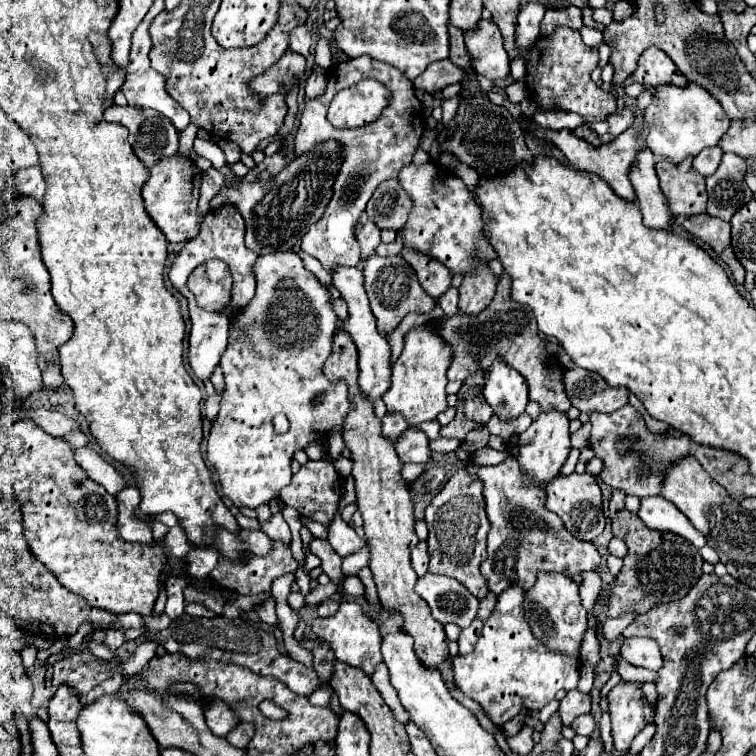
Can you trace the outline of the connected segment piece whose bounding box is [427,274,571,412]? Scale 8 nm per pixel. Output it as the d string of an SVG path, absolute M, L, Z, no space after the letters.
M503 274L497 294L479 316L463 314L461 310L455 316L443 316L441 320L427 324L433 326L433 330L451 346L453 358L447 372L449 380L463 382L475 372L487 374L495 362L495 358L501 358L507 366L513 366L529 384L529 398L539 402L543 410L561 410L567 412L571 408L571 402L565 396L563 390L563 368L555 364L555 358L549 356L545 350L539 348L539 334L537 334L537 322L531 312L531 308L521 306L509 298L511 280L507 274Z

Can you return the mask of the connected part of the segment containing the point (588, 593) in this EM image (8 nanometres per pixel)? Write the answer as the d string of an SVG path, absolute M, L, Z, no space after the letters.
M595 571L582 572L582 583L579 585L579 595L582 605L588 610L589 616L588 627L597 626L595 618L592 615L592 610L598 598L598 593L602 589L602 579Z

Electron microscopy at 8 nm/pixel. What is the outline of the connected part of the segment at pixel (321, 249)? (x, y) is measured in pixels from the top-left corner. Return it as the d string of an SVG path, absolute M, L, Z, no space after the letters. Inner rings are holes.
M359 56L347 60L347 64L335 64L327 72L327 90L325 94L305 100L305 110L301 114L301 124L299 130L293 138L293 156L297 158L299 154L305 154L307 150L313 150L315 144L325 142L325 140L337 140L343 146L343 166L335 178L333 186L333 198L327 204L327 210L323 218L307 230L301 238L301 250L317 258L327 272L331 272L335 266L357 266L359 264L359 244L355 240L355 224L359 216L365 212L365 206L375 192L375 188L389 180L397 178L403 166L411 164L413 154L419 146L421 134L423 134L423 106L415 96L413 84L409 86L409 78L399 72L395 66L387 66L385 62L373 60L371 56ZM373 78L381 82L389 90L389 104L381 112L381 116L363 126L363 128L335 128L331 126L327 118L327 108L335 96L335 92L353 86L355 82Z

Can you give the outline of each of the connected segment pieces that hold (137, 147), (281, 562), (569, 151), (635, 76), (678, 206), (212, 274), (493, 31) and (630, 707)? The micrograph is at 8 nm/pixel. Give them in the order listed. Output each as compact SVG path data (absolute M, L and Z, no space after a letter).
M109 106L105 110L107 122L119 122L129 130L129 142L145 166L153 166L165 156L177 152L179 132L155 110L135 106Z
M275 542L273 554L265 558L253 556L247 562L235 562L221 556L219 564L213 568L209 578L217 586L237 590L239 594L259 594L271 590L275 578L295 570L297 570L297 562L291 556L289 546Z
M531 124L529 128L535 130L535 134L537 134L539 138L545 138L545 140L553 142L557 148L561 148L573 168L599 174L599 176L613 188L613 192L615 192L617 196L621 196L621 198L627 200L627 202L633 202L633 200L635 200L635 190L633 190L633 186L631 186L631 180L629 180L629 170L631 170L631 166L633 166L635 156L639 154L639 150L645 148L645 138L647 138L647 130L649 130L647 124L645 124L643 128L631 126L629 130L625 130L623 134L619 134L617 138L613 138L611 142L607 142L607 144L603 144L603 146L599 146L599 148L595 148L595 146L591 146L589 142L577 138L577 136L575 136L571 130L567 130L567 128L565 128L565 130L559 130L559 132L543 130L543 128L535 126L535 124Z
M651 46L647 48L637 64L637 70L631 74L631 82L639 82L645 86L663 86L663 84L671 84L671 86L687 86L687 78L683 74L679 74L677 66L673 64L673 60L659 48Z
M685 158L679 164L661 160L655 166L671 212L685 218L707 214L705 178L693 170L691 162L691 158Z
M207 260L203 266L197 266L187 286L195 294L197 304L205 310L225 310L231 300L231 274L227 264L219 260Z
M481 20L475 32L465 32L465 44L477 74L493 82L509 76L509 54L503 48L503 38L497 24L491 20Z
M619 682L607 698L615 748L629 750L637 732L647 722L653 722L653 708L645 708L645 698L637 682Z

